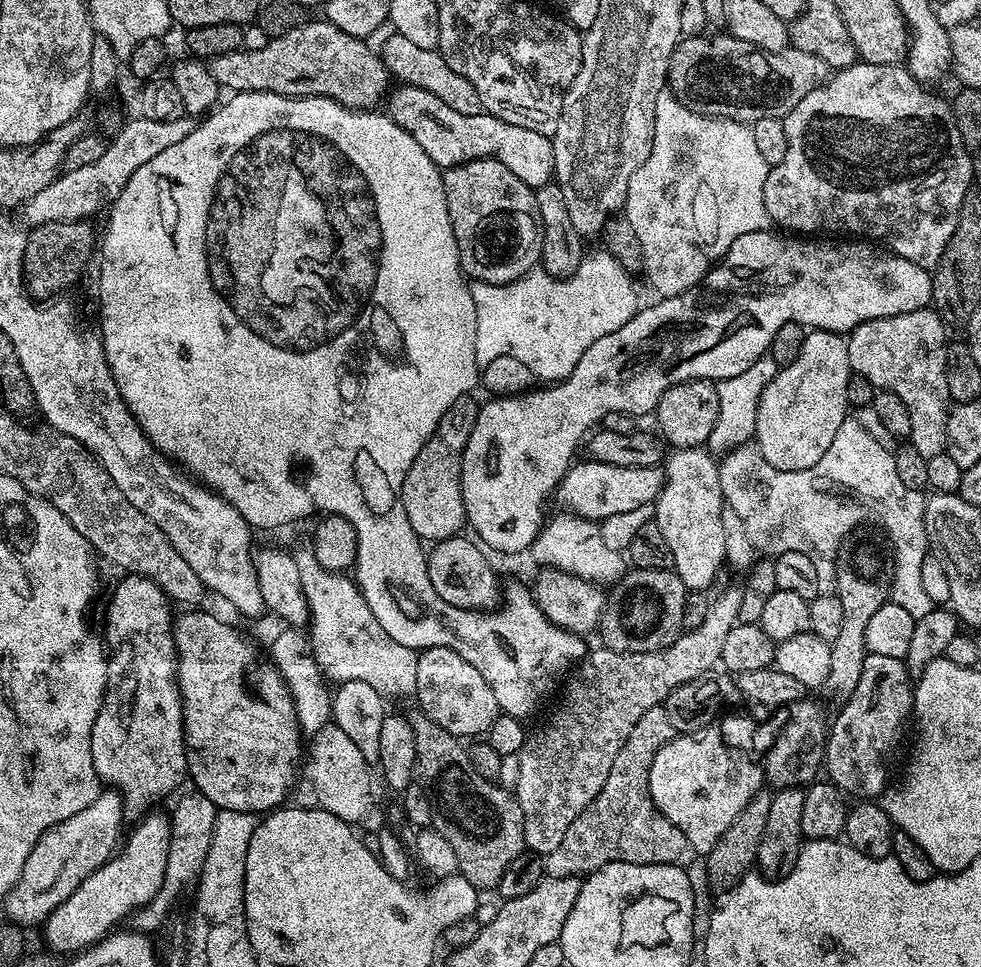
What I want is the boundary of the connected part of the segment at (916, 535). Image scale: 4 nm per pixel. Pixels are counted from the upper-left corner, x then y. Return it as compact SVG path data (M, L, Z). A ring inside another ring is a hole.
M849 418L842 422L842 426L838 426L838 434L834 434L834 442L830 442L830 450L826 450L826 454L822 454L822 458L818 458L818 462L814 462L814 466L810 466L810 470L794 470L793 472L783 472L774 466L770 466L770 462L766 462L766 458L762 458L759 448L751 443L740 445L733 448L719 461L720 470L720 489L724 495L725 505L732 507L742 523L746 526L746 532L752 543L757 549L772 552L768 554L779 554L782 552L797 552L798 554L806 554L806 558L810 558L810 562L814 562L814 570L818 570L818 586L821 590L827 589L833 583L836 574L836 554L841 544L844 543L849 532L853 531L863 520L873 520L873 525L879 526L888 541L892 544L892 553L896 556L896 573L892 579L891 603L902 606L902 610L907 610L910 615L919 617L929 614L934 609L930 602L930 597L926 594L926 590L922 590L922 562L926 553L929 551L928 539L926 538L926 530L924 529L924 502L926 499L924 492L918 490L910 490L910 486L906 486L902 482L902 478L898 478L898 466L896 465L895 455L867 428L864 424L859 424L855 418Z

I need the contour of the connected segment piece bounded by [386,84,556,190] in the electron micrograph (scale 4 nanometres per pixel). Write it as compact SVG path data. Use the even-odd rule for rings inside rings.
M409 84L393 87L387 93L387 104L387 116L395 124L402 126L402 130L406 130L406 134L410 134L410 138L414 138L414 142L418 142L422 150L426 150L426 154L441 170L487 158L502 162L506 170L518 174L518 178L522 178L522 182L526 182L526 186L533 190L553 179L556 167L552 137L538 134L538 130L526 130L526 126L502 122L502 118L490 116L485 111L458 114L458 110L446 106L442 98L430 94L430 90Z

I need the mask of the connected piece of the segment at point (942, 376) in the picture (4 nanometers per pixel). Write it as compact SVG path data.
M935 307L910 310L890 318L878 318L852 329L847 337L848 357L853 373L866 378L877 390L893 392L906 402L910 410L910 434L907 439L928 456L930 448L924 445L928 431L939 433L948 417L950 397L946 386L946 358L949 337L944 337L944 320Z

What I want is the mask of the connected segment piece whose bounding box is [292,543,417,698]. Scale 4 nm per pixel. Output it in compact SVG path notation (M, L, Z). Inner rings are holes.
M311 543L304 544L292 552L294 563L298 565L298 575L302 578L304 593L308 599L308 614L310 617L310 639L314 658L328 682L339 686L351 680L361 680L372 686L385 698L391 696L411 697L416 690L416 658L417 653L406 646L398 646L382 626L378 626L378 618L366 606L366 598L362 598L360 587L355 579L338 572L329 572L323 568L316 557L315 547Z

